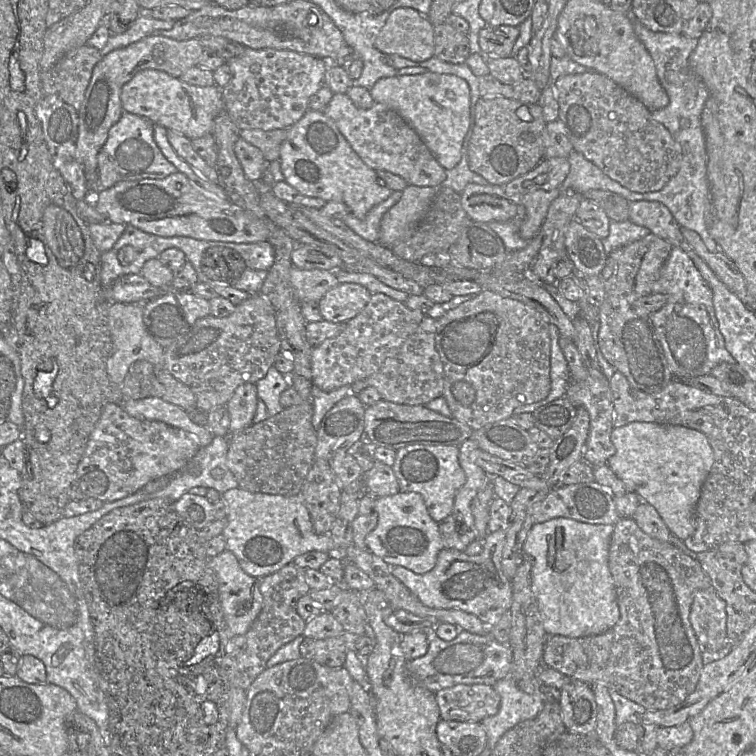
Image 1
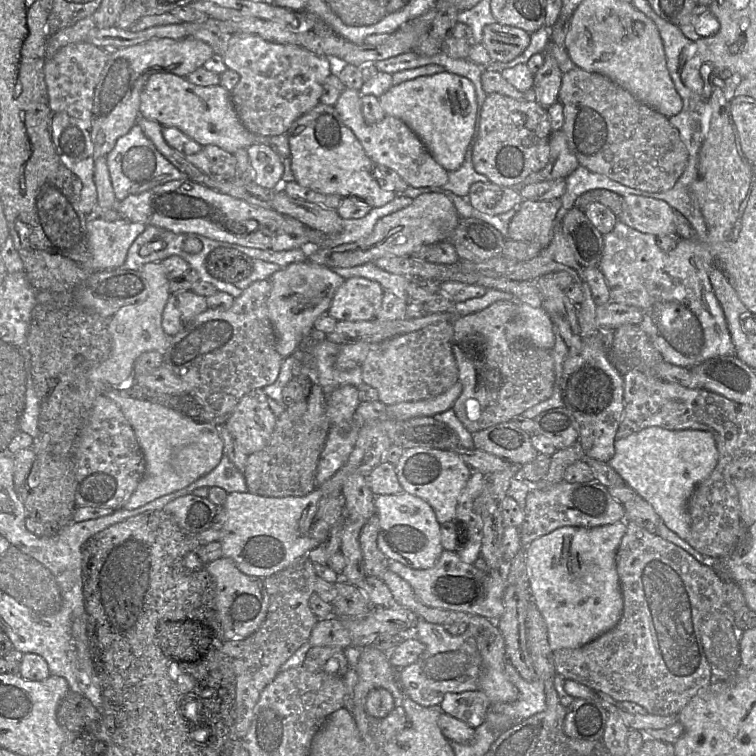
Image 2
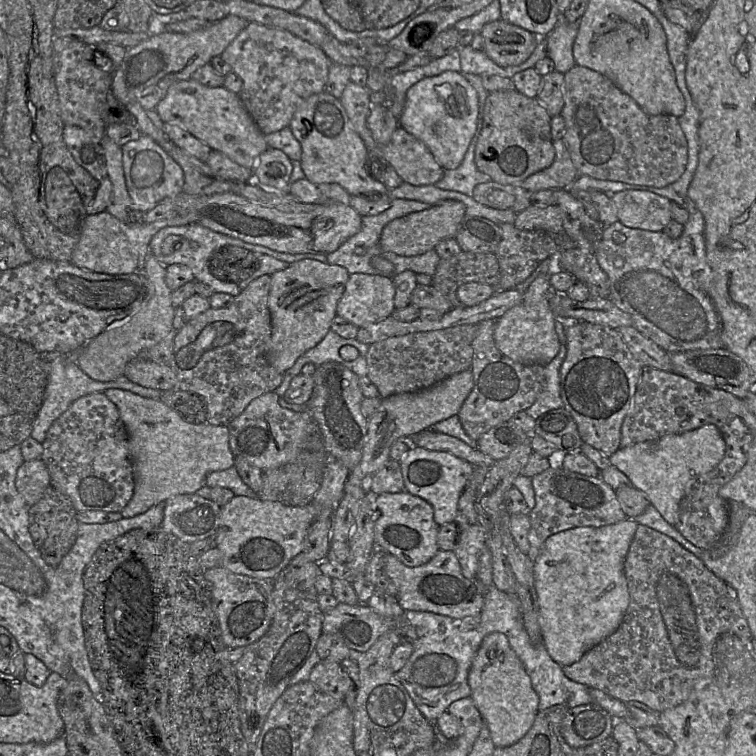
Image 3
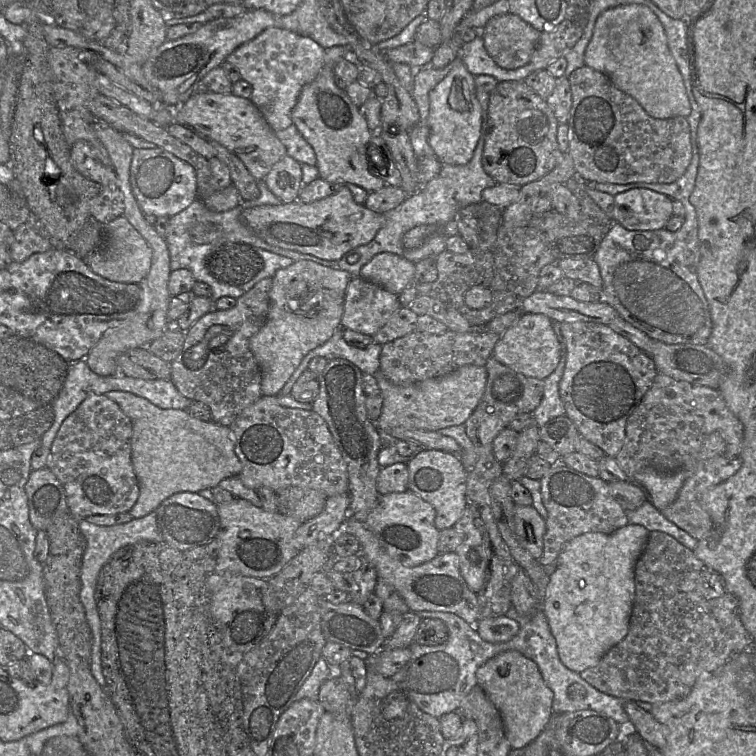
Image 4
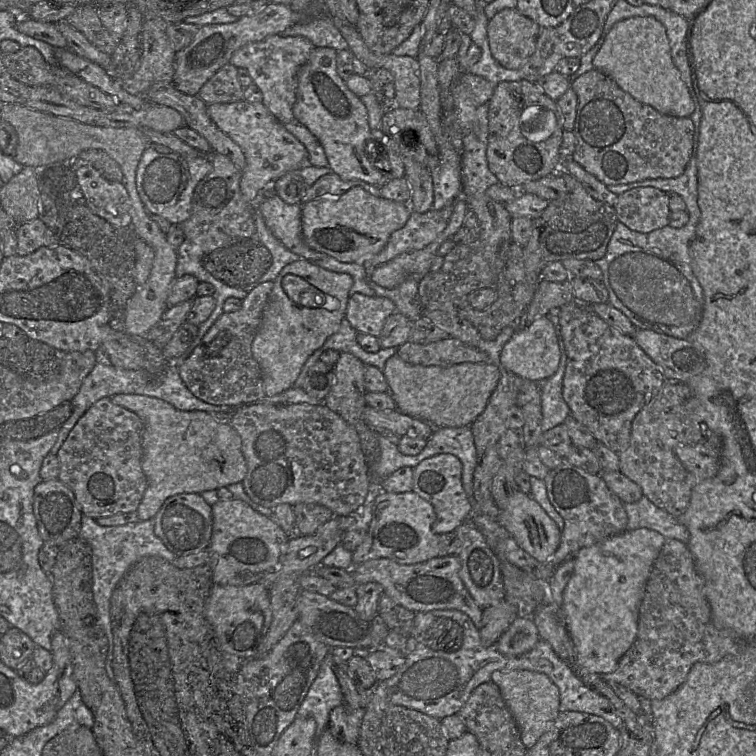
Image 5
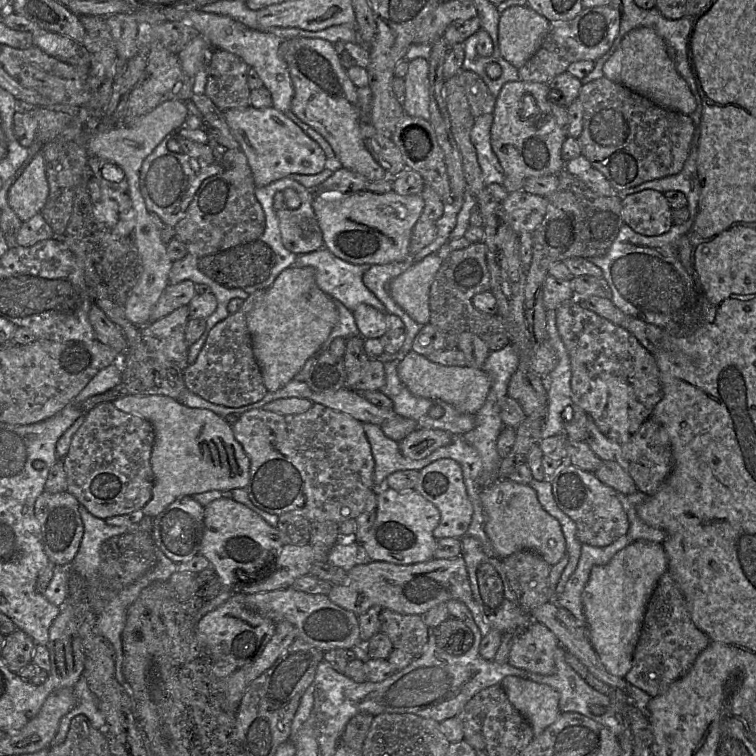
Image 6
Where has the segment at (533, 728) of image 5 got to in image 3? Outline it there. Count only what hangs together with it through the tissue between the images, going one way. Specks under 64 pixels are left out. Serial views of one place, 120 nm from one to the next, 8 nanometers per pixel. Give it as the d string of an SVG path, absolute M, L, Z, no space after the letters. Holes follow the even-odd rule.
M492 632L484 637L469 670L468 684L471 689L470 697L496 747L513 745L533 725L539 712L539 697L522 662L504 634Z

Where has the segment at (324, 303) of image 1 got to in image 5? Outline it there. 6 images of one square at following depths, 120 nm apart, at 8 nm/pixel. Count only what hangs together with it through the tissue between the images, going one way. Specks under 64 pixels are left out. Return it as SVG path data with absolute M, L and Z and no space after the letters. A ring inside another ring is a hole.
M350 295L345 318L357 333L378 337L388 317L397 312L395 304L386 297Z

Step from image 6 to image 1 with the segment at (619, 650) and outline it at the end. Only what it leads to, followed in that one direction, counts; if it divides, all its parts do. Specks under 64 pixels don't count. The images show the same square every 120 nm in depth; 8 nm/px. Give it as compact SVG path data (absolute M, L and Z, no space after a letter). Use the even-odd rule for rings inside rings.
M554 518L533 524L523 551L532 562L531 586L548 636L584 638L604 634L620 618L614 580L609 569L609 548L614 525L588 524L568 518Z

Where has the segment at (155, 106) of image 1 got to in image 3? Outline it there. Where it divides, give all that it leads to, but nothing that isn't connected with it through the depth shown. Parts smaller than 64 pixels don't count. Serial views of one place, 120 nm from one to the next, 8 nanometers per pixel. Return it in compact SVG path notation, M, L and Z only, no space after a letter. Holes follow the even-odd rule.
M179 80L167 89L155 111L164 123L177 125L197 139L217 150L241 166L254 170L259 156L269 146L238 94L225 87L207 87L195 80Z

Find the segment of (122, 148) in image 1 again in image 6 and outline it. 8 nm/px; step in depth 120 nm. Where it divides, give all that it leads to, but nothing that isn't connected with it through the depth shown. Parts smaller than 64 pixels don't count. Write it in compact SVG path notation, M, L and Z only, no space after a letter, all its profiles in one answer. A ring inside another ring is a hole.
M178 130L169 133L148 155L140 169L140 191L145 200L147 210L155 213L168 225L175 225L183 218L201 183L208 177L217 175L223 171L218 163L204 167L196 167L198 162L190 156L180 152L172 152L167 148L167 142L172 135L178 134Z

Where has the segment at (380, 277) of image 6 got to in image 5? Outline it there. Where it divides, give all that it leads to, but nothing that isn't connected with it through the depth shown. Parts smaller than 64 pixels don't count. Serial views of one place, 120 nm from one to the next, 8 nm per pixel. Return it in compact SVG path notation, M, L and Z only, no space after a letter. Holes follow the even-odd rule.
M374 269L366 270L369 286L376 296L390 299L396 306L397 312L415 322L421 317L421 303L418 297L418 282L420 279L406 279L393 289L386 289L371 280Z

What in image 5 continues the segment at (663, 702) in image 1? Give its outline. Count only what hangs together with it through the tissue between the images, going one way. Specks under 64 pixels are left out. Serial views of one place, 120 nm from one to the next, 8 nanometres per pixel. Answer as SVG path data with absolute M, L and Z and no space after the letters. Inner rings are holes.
M668 538L645 586L636 639L619 660L616 670L601 677L607 683L626 687L637 696L663 699L684 683L694 664L718 662L736 655L741 646L733 631L718 628L713 623L704 580L696 570L687 544Z

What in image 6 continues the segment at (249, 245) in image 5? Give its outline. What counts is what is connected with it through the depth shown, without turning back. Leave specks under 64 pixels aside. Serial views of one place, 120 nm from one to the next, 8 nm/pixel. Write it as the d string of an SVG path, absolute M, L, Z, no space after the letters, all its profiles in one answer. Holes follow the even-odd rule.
M260 239L198 259L199 270L209 278L225 288L242 289L248 294L260 288L260 284L270 276L274 266L274 251Z

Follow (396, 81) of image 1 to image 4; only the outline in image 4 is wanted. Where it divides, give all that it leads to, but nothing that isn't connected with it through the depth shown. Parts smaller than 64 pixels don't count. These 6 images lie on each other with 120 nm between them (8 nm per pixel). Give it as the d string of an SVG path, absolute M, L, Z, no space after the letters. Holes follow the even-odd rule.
M463 63L453 67L430 92L428 142L442 164L464 165L473 156L481 129L481 106L475 92L475 76Z

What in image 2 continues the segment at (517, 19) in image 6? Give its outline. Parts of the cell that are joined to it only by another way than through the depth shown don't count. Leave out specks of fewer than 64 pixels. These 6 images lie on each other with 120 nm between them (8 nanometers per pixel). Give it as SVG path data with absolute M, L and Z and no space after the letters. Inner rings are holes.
M493 23L483 28L481 44L493 62L506 63L528 47L530 36L520 28Z

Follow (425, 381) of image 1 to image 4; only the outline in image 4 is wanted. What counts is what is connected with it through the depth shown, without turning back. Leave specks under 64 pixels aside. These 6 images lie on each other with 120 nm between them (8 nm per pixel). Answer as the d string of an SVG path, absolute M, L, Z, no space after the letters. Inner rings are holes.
M521 309L496 316L482 328L468 332L447 330L436 335L413 331L382 345L379 371L393 384L409 385L446 375L464 365L485 366L493 356L495 344L503 333L513 326L524 312Z

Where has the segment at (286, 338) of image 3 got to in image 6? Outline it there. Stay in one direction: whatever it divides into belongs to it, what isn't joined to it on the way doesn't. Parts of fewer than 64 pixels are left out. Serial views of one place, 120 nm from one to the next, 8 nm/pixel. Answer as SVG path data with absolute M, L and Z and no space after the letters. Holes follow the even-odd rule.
M291 266L284 269L263 297L247 314L247 326L256 362L260 368L265 387L275 392L294 379L306 361L326 341L338 321L335 299L320 290L315 280L313 267Z

